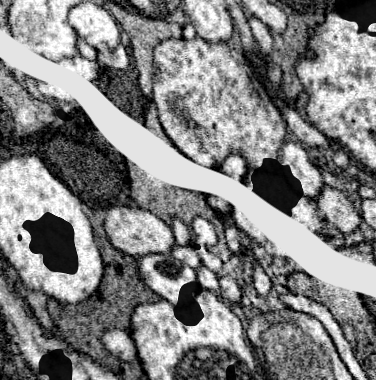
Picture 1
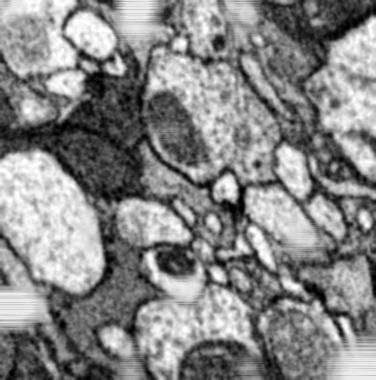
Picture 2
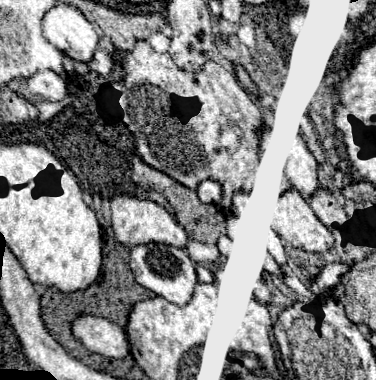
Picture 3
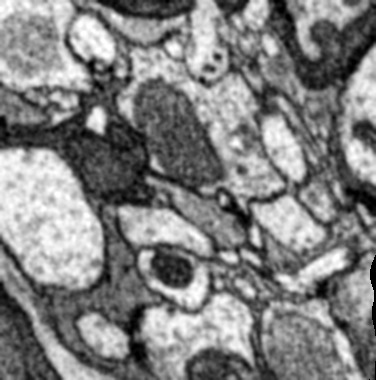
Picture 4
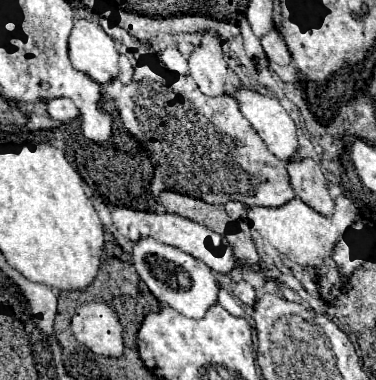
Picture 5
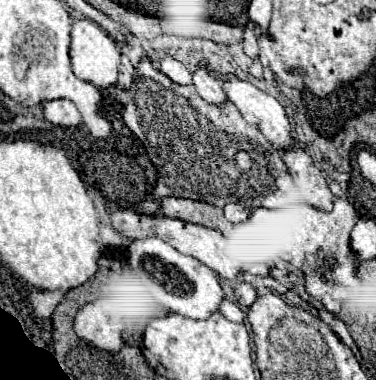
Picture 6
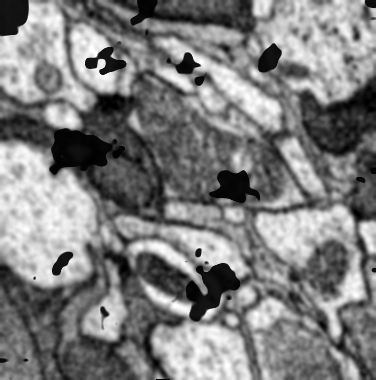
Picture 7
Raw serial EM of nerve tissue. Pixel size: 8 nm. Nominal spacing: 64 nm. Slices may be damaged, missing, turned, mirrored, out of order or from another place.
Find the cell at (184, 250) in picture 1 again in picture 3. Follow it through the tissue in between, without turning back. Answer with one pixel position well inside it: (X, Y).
(199, 252)

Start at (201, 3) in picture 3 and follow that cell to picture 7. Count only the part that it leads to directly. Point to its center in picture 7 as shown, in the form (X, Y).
(213, 102)

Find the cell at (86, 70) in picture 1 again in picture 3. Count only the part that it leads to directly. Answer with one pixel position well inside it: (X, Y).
(50, 86)

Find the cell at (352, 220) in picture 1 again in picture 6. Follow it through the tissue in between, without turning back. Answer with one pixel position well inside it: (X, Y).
(314, 190)

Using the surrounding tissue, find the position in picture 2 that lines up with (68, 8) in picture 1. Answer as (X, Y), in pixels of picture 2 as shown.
(63, 16)

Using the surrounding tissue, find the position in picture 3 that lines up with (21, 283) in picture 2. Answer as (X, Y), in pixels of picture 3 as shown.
(16, 282)

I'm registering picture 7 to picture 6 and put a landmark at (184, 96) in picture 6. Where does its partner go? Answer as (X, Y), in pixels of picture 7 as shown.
(184, 96)

